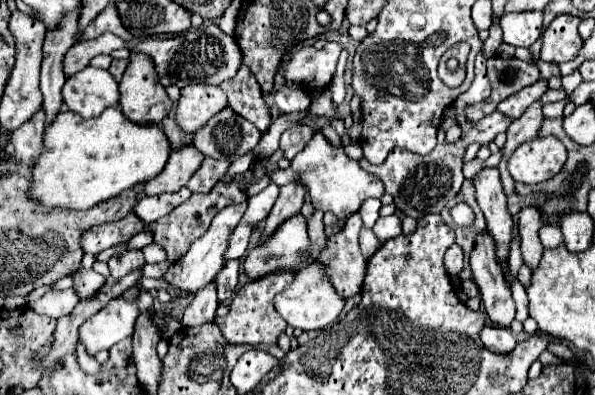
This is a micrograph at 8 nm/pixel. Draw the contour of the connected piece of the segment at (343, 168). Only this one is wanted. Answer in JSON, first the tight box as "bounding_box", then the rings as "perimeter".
{"bounding_box":[271,131,383,227],"perimeter":[[[315,131],[311,141],[305,145],[301,153],[295,155],[291,165],[287,169],[275,169],[271,175],[275,185],[287,185],[287,183],[301,183],[311,197],[311,203],[315,209],[321,211],[331,211],[339,219],[339,227],[345,225],[345,219],[353,213],[359,211],[361,203],[367,197],[381,197],[383,191],[383,181],[371,173],[367,173],[361,165],[351,161],[345,151],[333,147],[329,139],[321,133]]]}

